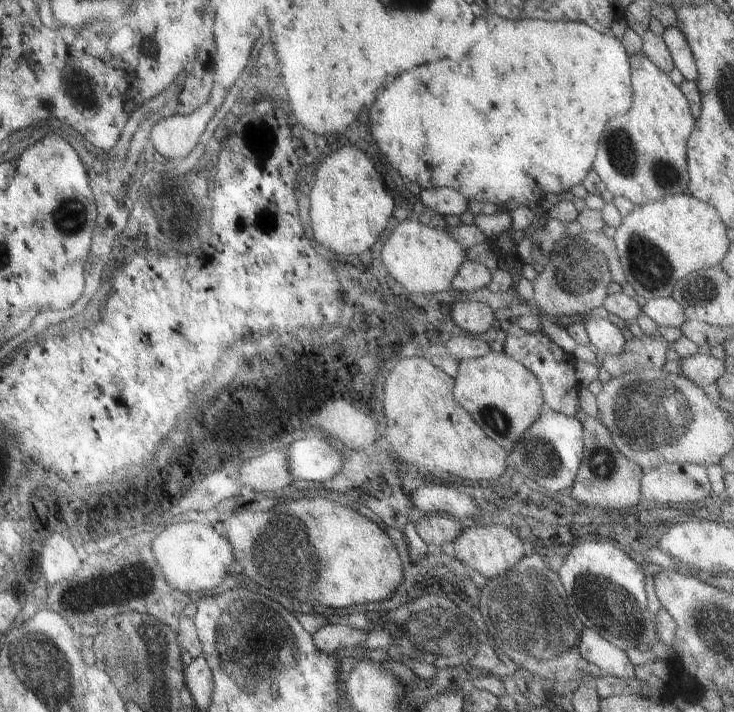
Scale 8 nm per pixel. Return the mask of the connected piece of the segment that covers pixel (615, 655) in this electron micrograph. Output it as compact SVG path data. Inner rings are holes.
M583 628L578 640L579 654L593 666L596 666L602 675L619 676L619 678L633 678L634 666L625 656L624 650L617 648L607 640L603 640L595 630L590 628Z

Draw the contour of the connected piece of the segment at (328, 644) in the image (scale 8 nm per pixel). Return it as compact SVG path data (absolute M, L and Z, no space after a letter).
M325 624L311 634L311 642L317 650L334 654L339 648L359 648L367 634L365 630L349 628L345 624Z

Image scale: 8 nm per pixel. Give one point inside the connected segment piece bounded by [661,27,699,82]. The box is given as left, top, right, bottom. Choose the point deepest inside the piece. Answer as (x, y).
(679, 49)

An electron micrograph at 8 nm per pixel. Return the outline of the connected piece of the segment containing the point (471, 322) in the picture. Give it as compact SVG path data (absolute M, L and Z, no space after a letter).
M463 299L451 304L449 316L460 333L482 333L497 324L491 308L477 301Z

